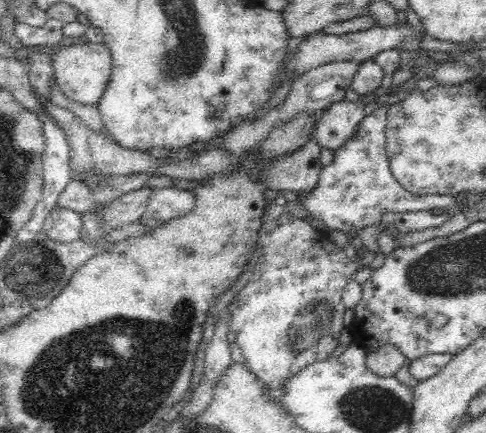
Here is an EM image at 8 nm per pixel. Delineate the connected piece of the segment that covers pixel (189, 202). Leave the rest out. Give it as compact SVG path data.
M165 187L151 192L146 215L167 222L189 214L195 207L195 196L187 190Z

